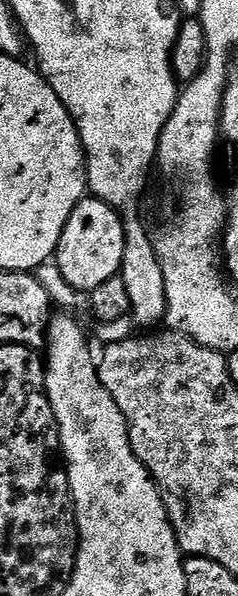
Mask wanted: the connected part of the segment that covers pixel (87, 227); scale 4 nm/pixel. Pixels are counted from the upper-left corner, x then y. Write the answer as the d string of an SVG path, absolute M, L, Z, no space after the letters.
M86 197L75 205L55 252L59 273L78 293L92 293L105 281L119 275L125 248L125 227L121 216L102 199Z

